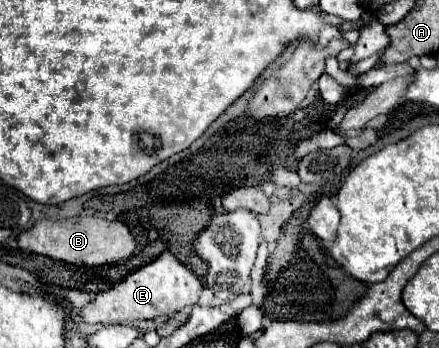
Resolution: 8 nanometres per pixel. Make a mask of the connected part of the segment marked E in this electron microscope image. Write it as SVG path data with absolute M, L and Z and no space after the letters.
M162 252L154 262L138 268L122 282L116 282L110 290L100 292L92 304L82 310L82 318L88 324L116 324L134 320L154 320L160 316L170 316L186 306L194 306L202 294L204 286L200 278L172 252Z

